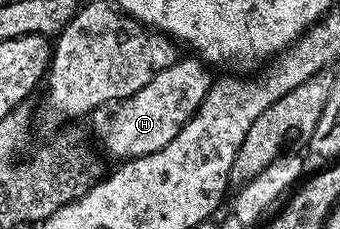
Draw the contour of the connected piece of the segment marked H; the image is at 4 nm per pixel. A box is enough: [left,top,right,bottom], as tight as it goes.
[105,57,210,161]

